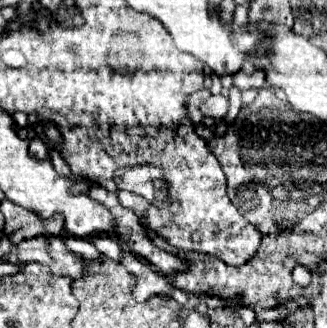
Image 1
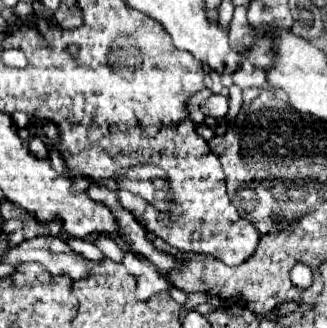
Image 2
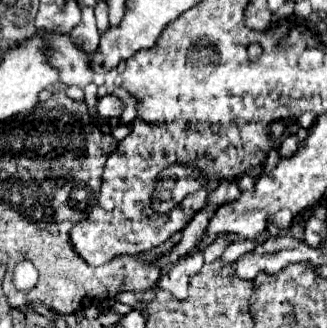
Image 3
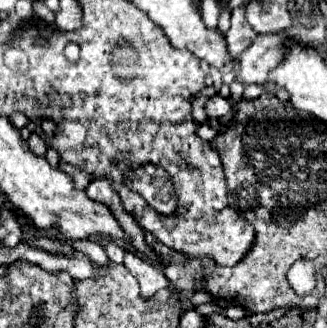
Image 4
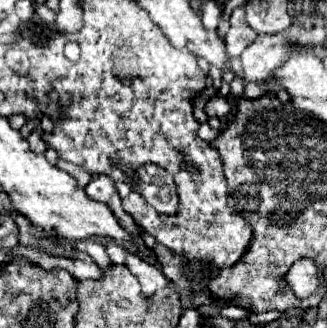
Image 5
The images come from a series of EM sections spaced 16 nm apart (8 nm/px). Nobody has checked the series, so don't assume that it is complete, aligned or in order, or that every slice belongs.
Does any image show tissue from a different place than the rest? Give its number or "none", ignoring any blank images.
none

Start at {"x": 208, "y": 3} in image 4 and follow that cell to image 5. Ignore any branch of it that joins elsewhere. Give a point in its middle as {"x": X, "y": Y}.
{"x": 211, "y": 12}

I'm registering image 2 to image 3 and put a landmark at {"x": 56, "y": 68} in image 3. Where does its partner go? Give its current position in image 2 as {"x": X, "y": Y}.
{"x": 270, "y": 68}

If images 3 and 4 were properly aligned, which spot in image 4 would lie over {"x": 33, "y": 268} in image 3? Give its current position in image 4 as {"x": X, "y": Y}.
{"x": 293, "y": 268}

